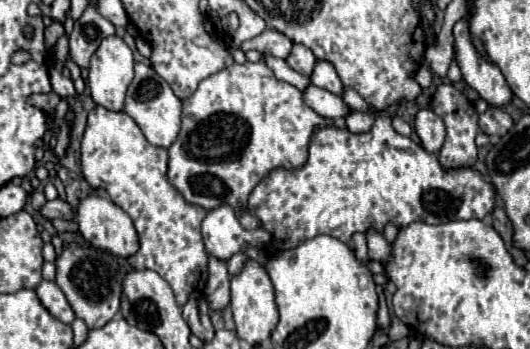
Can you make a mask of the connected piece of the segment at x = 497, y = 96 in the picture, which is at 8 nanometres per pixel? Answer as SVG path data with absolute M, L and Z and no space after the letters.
M463 16L453 26L453 38L453 54L463 74L463 80L471 88L475 88L481 94L481 98L487 100L491 106L507 104L513 92L507 86L507 80L501 74L501 70L475 50L469 34L469 16Z

